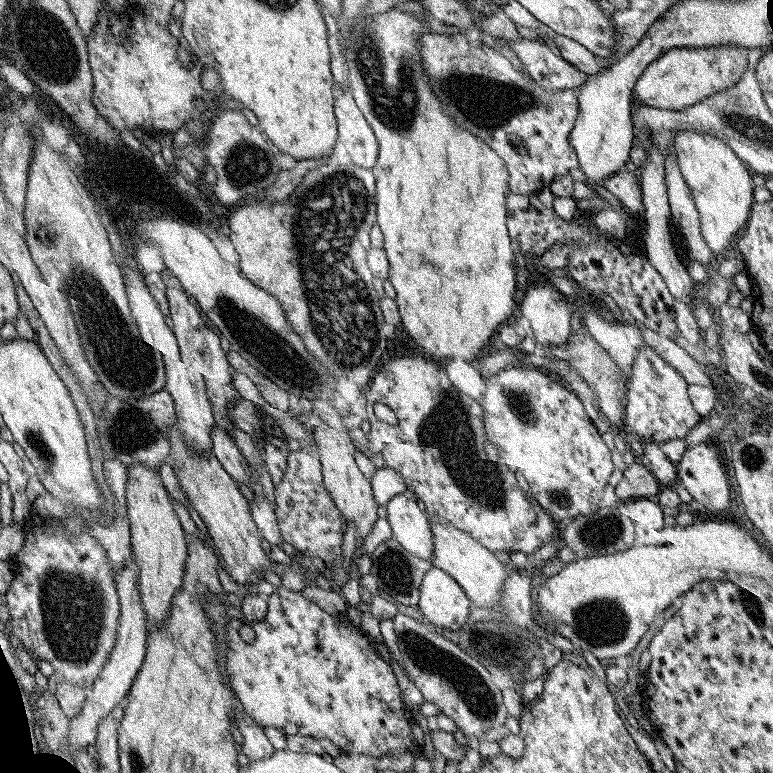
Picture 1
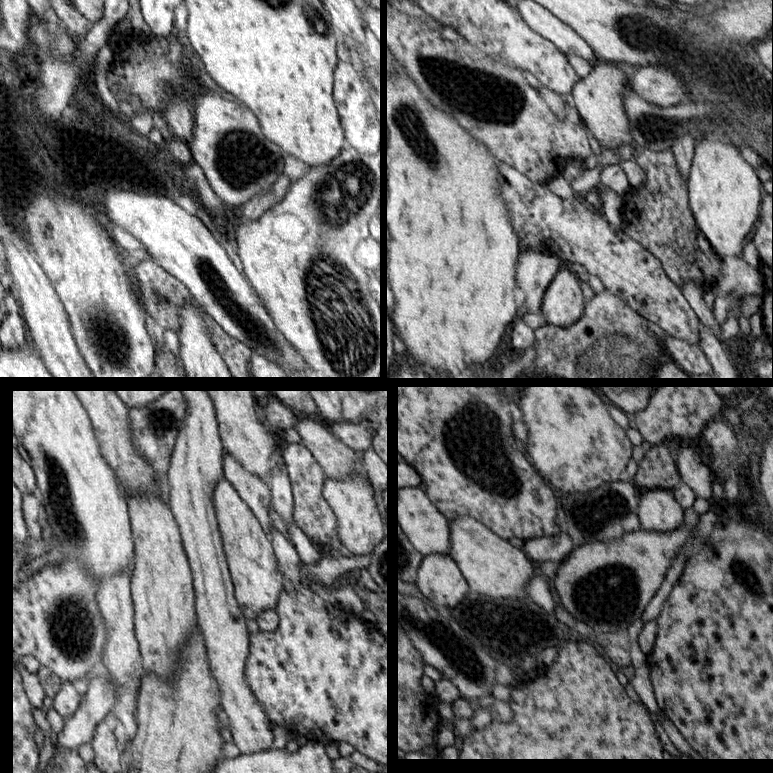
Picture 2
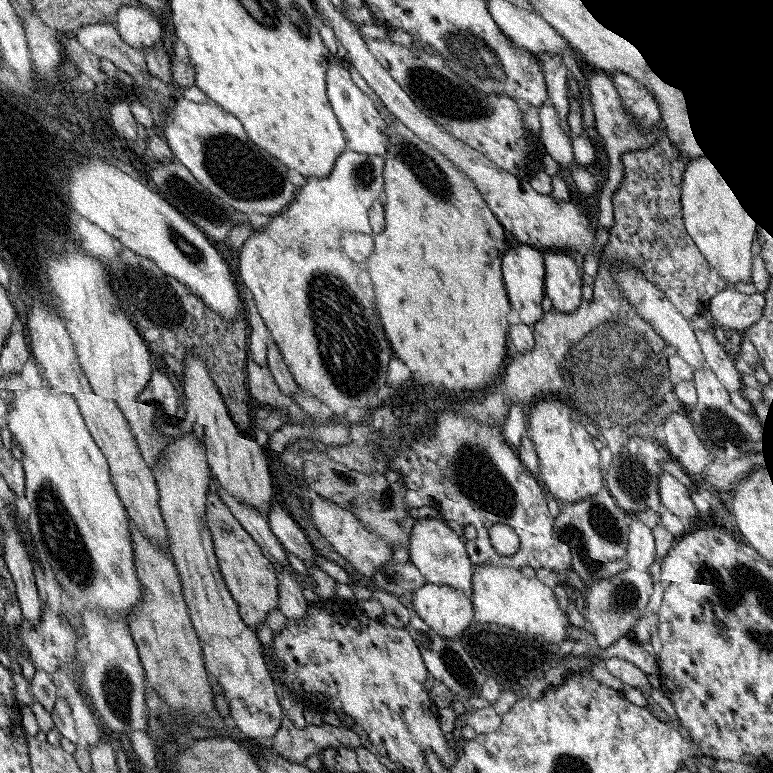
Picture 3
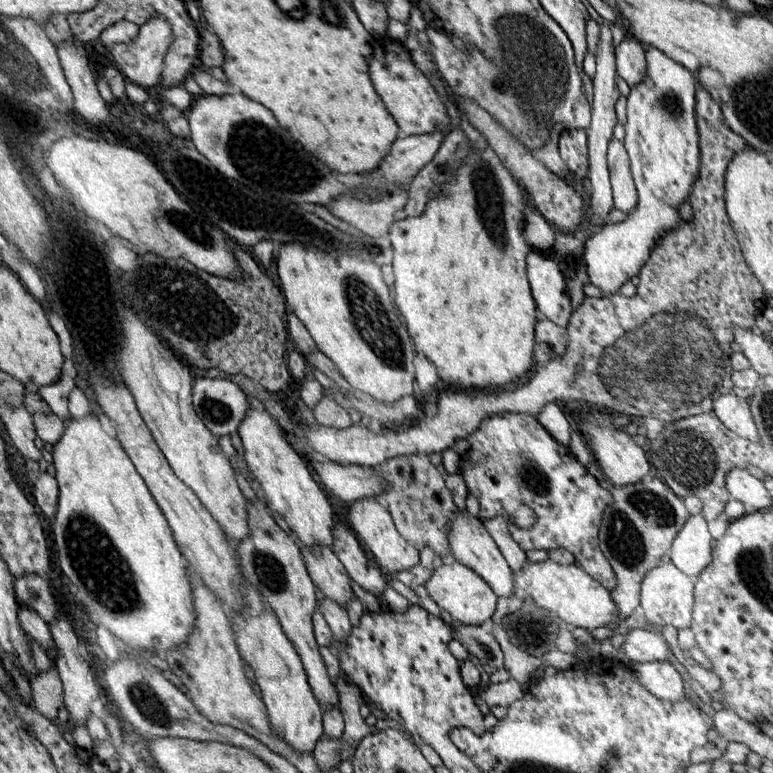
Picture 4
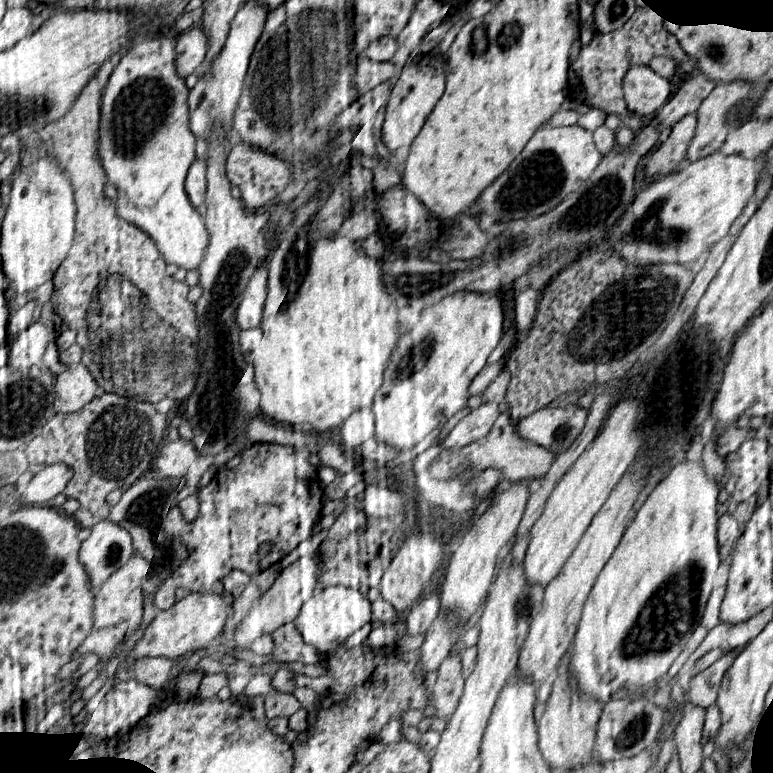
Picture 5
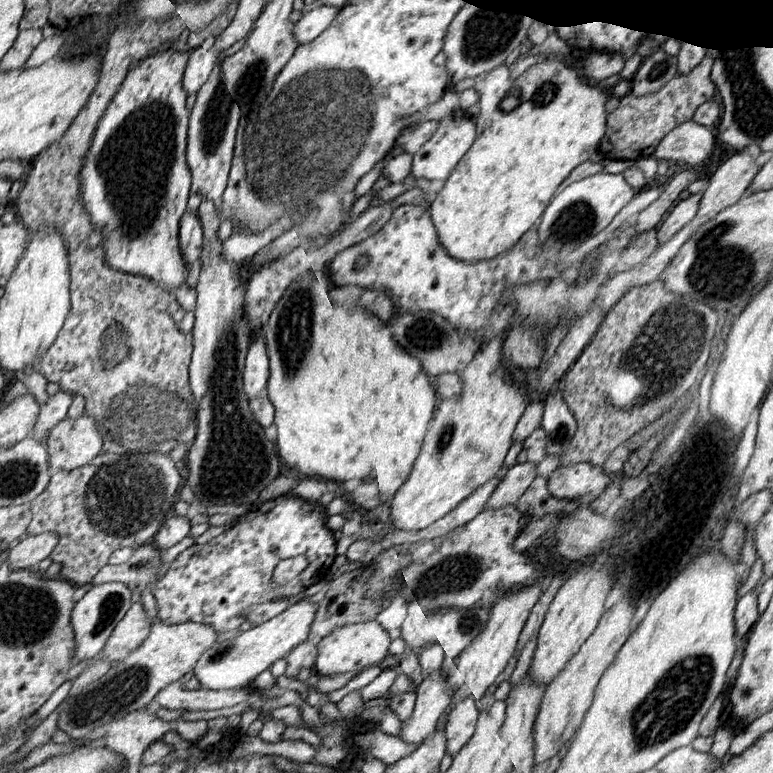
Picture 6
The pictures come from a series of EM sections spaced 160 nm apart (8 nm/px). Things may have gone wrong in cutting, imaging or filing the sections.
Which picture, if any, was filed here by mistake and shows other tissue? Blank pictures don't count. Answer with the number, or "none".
none

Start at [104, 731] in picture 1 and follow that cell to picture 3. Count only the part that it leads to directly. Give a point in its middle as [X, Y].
[104, 771]

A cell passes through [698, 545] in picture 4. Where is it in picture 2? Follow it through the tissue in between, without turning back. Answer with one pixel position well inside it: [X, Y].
[659, 511]

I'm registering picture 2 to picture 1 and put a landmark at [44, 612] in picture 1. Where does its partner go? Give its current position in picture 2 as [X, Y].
[46, 612]

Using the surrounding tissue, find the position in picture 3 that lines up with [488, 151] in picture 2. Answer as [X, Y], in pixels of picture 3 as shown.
[476, 154]

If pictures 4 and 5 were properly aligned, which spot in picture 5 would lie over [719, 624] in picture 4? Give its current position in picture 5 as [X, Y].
[77, 622]

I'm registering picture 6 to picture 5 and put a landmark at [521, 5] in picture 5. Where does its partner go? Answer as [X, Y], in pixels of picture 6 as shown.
[560, 60]

